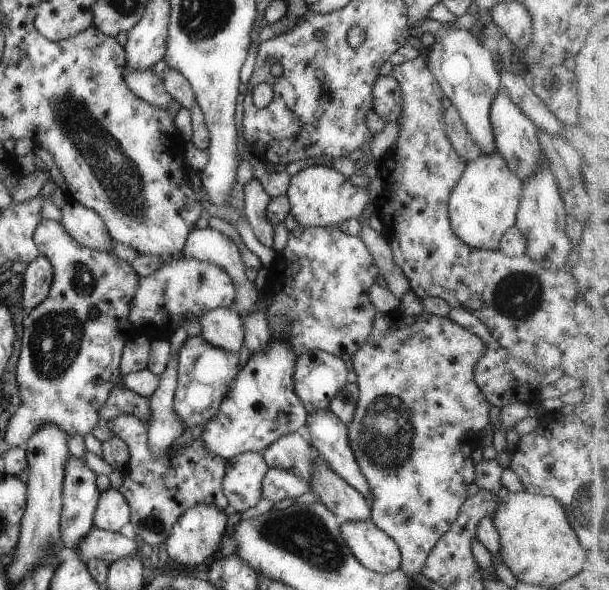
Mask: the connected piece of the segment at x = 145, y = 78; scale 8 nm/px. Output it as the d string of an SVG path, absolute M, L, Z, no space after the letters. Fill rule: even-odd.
M125 68L124 82L129 89L132 89L132 93L150 103L152 107L160 107L166 111L169 103L174 100L164 89L164 83L156 76L153 69L130 71Z

